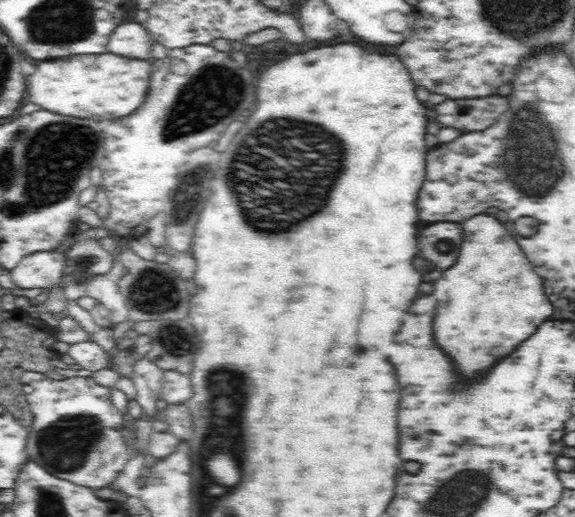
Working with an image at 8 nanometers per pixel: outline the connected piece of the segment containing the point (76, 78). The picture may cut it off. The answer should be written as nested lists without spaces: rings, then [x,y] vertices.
[[[96,54],[94,58],[62,58],[40,62],[36,72],[26,80],[28,96],[40,108],[54,110],[62,116],[76,118],[122,118],[140,108],[150,90],[152,64],[138,58],[116,54]]]

